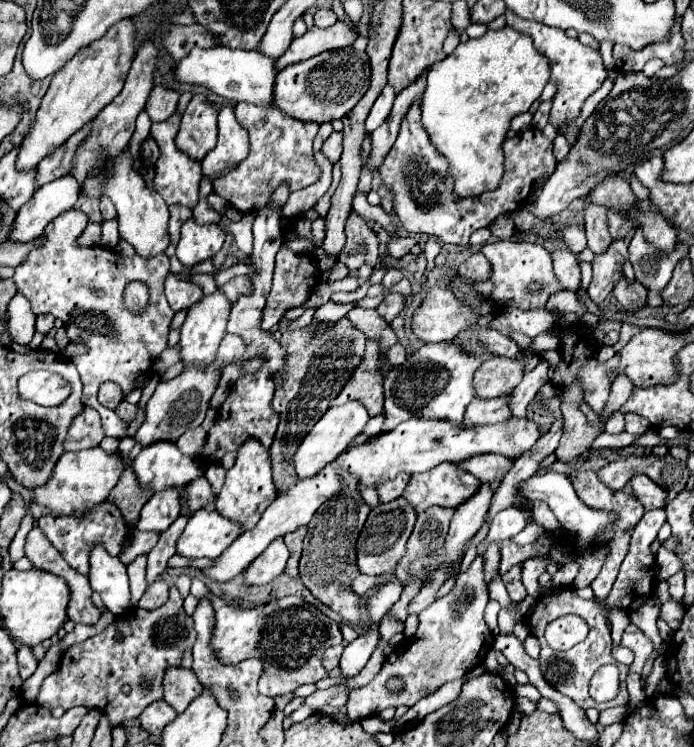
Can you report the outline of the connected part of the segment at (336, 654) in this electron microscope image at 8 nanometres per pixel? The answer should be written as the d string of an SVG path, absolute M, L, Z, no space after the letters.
M336 645L336 647L328 647L326 653L324 653L324 659L322 659L322 665L326 671L332 671L338 667L338 661L340 661L340 655L342 655L342 645Z

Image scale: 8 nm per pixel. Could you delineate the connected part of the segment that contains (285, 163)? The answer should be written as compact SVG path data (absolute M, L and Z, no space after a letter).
M238 103L235 107L238 122L250 135L250 153L228 173L214 179L214 193L224 197L232 207L240 211L256 211L282 183L290 187L290 193L308 187L318 179L318 167L312 157L312 141L318 133L318 123L304 123L284 115L280 109L264 109L250 103Z

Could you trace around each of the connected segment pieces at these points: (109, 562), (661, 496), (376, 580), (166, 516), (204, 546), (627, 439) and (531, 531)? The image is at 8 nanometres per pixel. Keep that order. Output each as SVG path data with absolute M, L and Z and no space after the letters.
M96 545L90 555L90 587L102 595L102 601L114 615L126 613L130 605L130 589L126 565L118 557L110 557L102 545Z
M638 473L630 479L630 485L632 485L632 491L634 491L634 497L642 503L644 511L650 511L650 509L660 509L664 505L664 499L666 499L666 491L660 489L656 483L652 483L646 475Z
M360 575L360 577L356 577L356 579L352 581L352 589L354 589L358 595L366 595L368 591L376 589L380 583L382 583L382 577L378 577L378 575L374 575L374 577Z
M168 487L152 495L152 499L142 507L138 529L140 531L166 531L180 515L180 495L176 487Z
M216 509L194 511L184 533L178 539L176 551L198 559L198 557L220 557L242 533L240 523L224 519Z
M603 432L592 441L592 449L624 449L624 447L634 445L634 441L636 441L636 437L630 433L610 435Z
M536 522L528 524L518 535L513 537L512 541L518 545L526 545L534 542L545 530Z

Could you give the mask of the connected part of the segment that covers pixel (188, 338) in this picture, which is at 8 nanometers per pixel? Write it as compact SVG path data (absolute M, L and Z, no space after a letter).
M220 287L212 293L212 295L204 295L200 299L200 303L194 303L190 309L188 309L188 315L186 315L186 321L182 325L182 337L180 337L180 345L182 345L182 361L186 363L186 367L190 365L208 365L216 351L218 351L218 345L222 341L222 337L226 335L226 325L228 325L228 311L232 309L232 305L228 303L226 295L220 291Z

